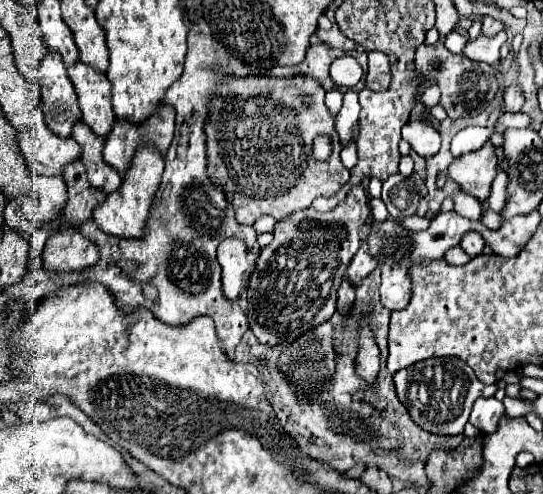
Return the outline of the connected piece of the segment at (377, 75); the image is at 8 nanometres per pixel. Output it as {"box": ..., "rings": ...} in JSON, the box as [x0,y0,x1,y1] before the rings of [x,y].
{"box":[366,51,390,90],"rings":[[[380,51],[368,53],[368,72],[366,75],[366,87],[371,90],[388,89],[390,85],[390,65],[388,57]]]}

